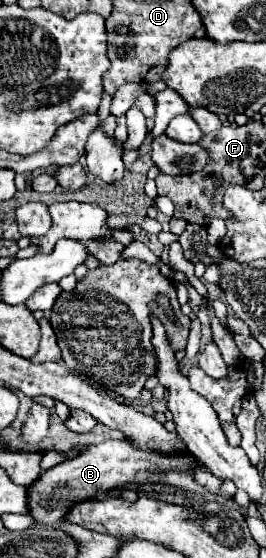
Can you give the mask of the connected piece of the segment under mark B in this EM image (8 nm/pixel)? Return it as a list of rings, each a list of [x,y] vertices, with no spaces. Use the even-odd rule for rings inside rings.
[[[102,441],[94,447],[84,449],[70,461],[62,461],[56,467],[42,471],[40,477],[28,487],[28,509],[34,525],[54,525],[64,513],[78,501],[106,497],[108,491],[120,489],[126,483],[168,483],[198,491],[200,487],[190,479],[190,459],[158,459],[150,451],[138,451],[130,447],[130,441]]]

